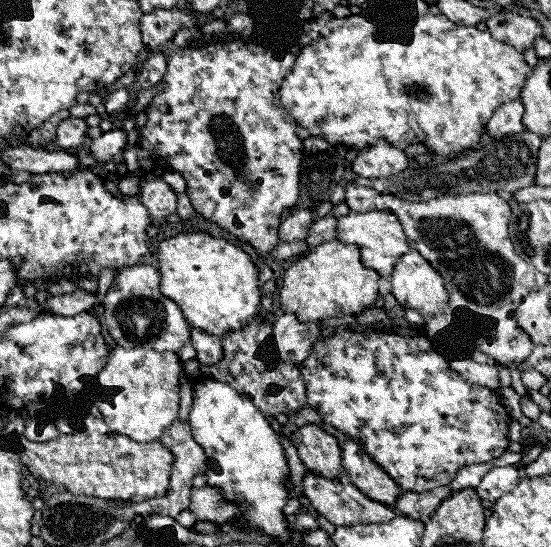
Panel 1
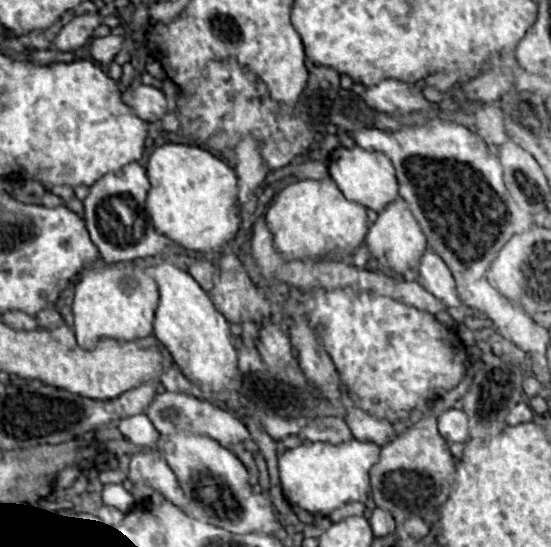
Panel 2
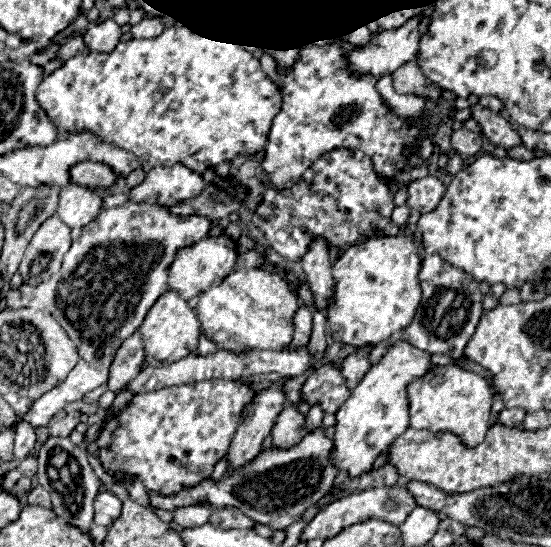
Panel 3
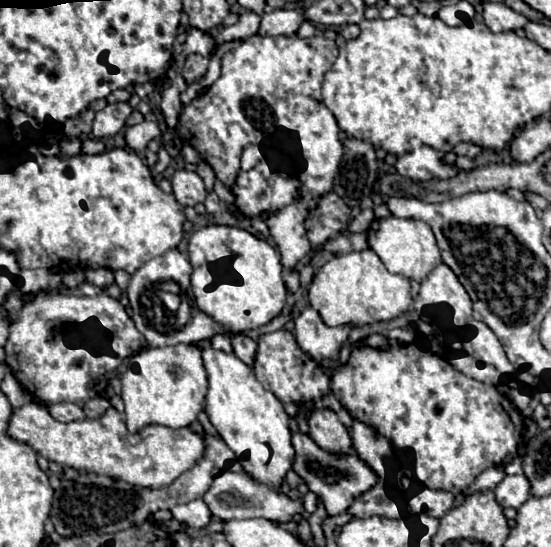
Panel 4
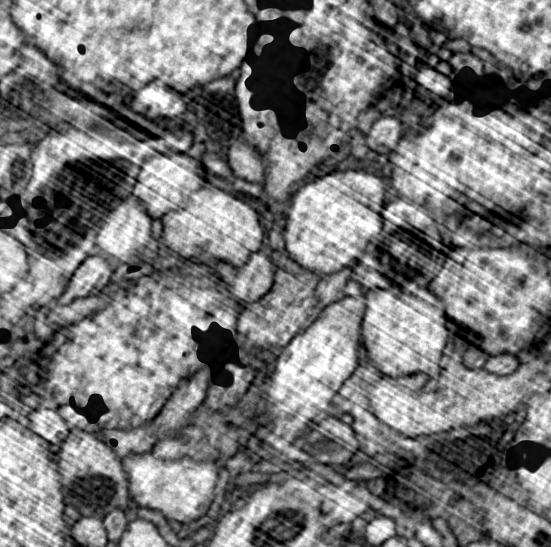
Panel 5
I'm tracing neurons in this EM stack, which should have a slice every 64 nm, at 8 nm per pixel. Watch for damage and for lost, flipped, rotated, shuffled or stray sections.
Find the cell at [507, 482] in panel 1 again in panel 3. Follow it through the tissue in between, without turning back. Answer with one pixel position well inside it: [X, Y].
[107, 508]

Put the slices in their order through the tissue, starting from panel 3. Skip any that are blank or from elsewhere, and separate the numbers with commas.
3, 2, 4, 5, 1

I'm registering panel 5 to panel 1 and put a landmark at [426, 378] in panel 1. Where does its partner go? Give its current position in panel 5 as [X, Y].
[117, 319]

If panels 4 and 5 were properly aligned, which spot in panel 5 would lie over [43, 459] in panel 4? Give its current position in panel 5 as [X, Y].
[520, 411]

